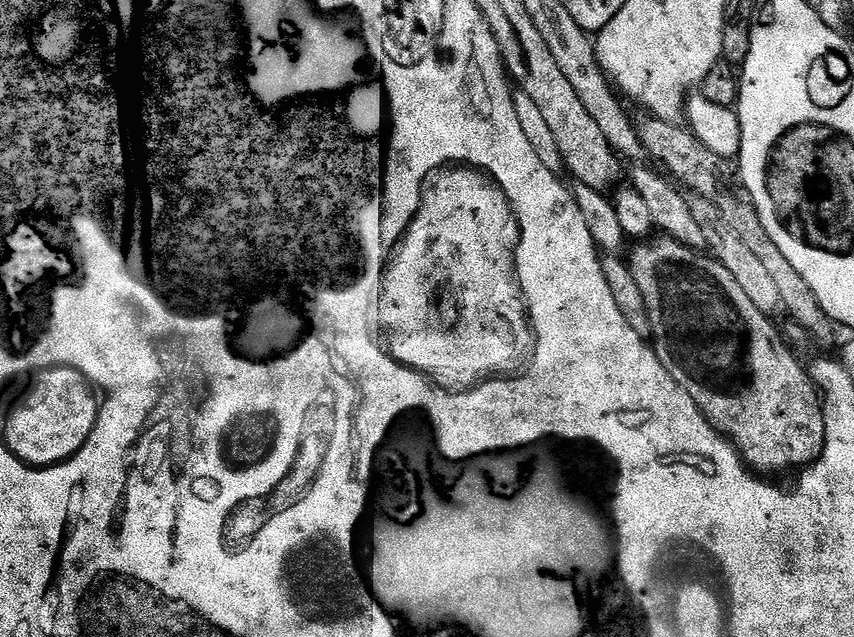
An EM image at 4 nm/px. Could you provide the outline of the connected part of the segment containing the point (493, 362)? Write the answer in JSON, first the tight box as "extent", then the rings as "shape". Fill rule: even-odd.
{"extent":[378,166,536,394],"shape":[[[448,166],[433,173],[425,185],[420,198],[420,208],[416,217],[403,229],[398,243],[385,267],[384,278],[378,293],[378,312],[380,324],[388,335],[387,351],[398,364],[420,373],[436,387],[450,394],[470,394],[483,390],[486,386],[503,385],[518,382],[526,372],[532,369],[536,357],[536,334],[528,318],[528,310],[520,291],[520,282],[516,279],[516,247],[520,245],[520,223],[513,213],[506,194],[483,171],[471,166]]]}

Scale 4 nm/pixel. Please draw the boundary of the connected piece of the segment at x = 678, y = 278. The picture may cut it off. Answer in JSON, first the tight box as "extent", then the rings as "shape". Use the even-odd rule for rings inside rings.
{"extent":[630,234,826,474],"shape":[[[663,234],[656,237],[658,237],[657,240],[654,240],[655,238],[648,238],[635,245],[637,248],[632,252],[630,267],[634,281],[638,282],[638,288],[642,292],[642,297],[645,298],[646,312],[649,315],[650,340],[654,345],[656,357],[660,359],[664,369],[683,386],[686,394],[690,394],[690,398],[694,398],[694,402],[702,410],[704,417],[712,423],[713,428],[721,436],[730,441],[732,447],[739,452],[740,459],[753,472],[757,474],[768,474],[764,472],[788,472],[791,468],[803,470],[811,466],[824,450],[826,422],[824,421],[822,396],[812,382],[809,369],[805,365],[803,368],[784,349],[784,344],[780,341],[780,336],[776,333],[775,326],[772,325],[773,321],[762,310],[758,310],[758,306],[754,306],[754,302],[750,302],[750,298],[746,298],[746,293],[743,292],[742,286],[738,286],[738,282],[734,282],[734,274],[730,274],[730,270],[726,270],[726,266],[722,266],[707,251],[687,248],[682,242],[678,242],[672,239],[672,237]]]}

